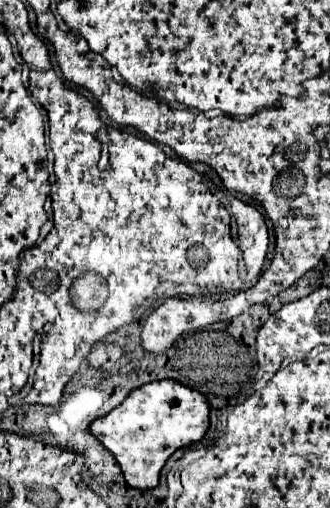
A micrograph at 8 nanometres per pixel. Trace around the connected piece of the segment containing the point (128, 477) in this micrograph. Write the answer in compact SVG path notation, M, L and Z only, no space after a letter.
M157 380L149 382L141 388L135 388L111 414L95 420L91 424L93 436L115 456L117 464L121 466L121 472L125 476L125 482L131 488L137 490L151 490L159 484L161 468L165 466L165 460L177 450L191 442L199 442L209 426L209 404L205 396L199 396L199 392L189 390L187 386L175 382L175 380Z

